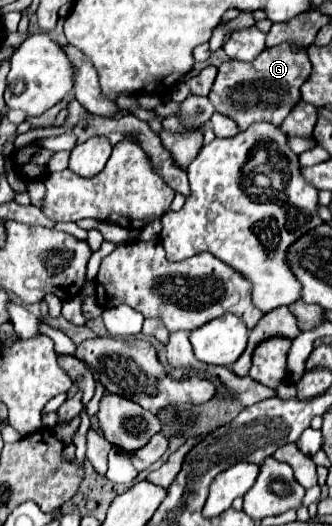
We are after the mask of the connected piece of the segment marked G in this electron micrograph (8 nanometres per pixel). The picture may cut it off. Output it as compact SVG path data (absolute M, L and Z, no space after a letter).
M287 44L265 48L259 58L255 58L255 62L223 62L219 66L209 100L213 102L217 112L223 112L233 118L239 124L239 130L247 130L247 126L261 120L281 126L291 108L299 102L299 88L309 78L309 74L311 62L307 58L307 50L293 50Z

